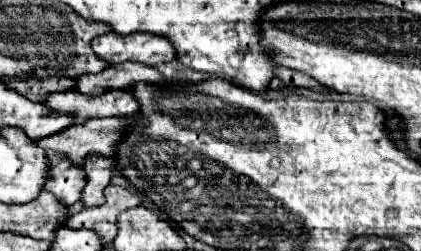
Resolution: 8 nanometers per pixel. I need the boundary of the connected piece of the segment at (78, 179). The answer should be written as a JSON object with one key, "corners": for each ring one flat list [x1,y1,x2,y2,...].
{"corners":[[47,152,49,168,47,171,47,180,44,185,46,190,57,196,63,204,71,206,79,200,81,188,85,184,85,174,79,170,79,166,73,166,67,162,67,158,59,152]]}

